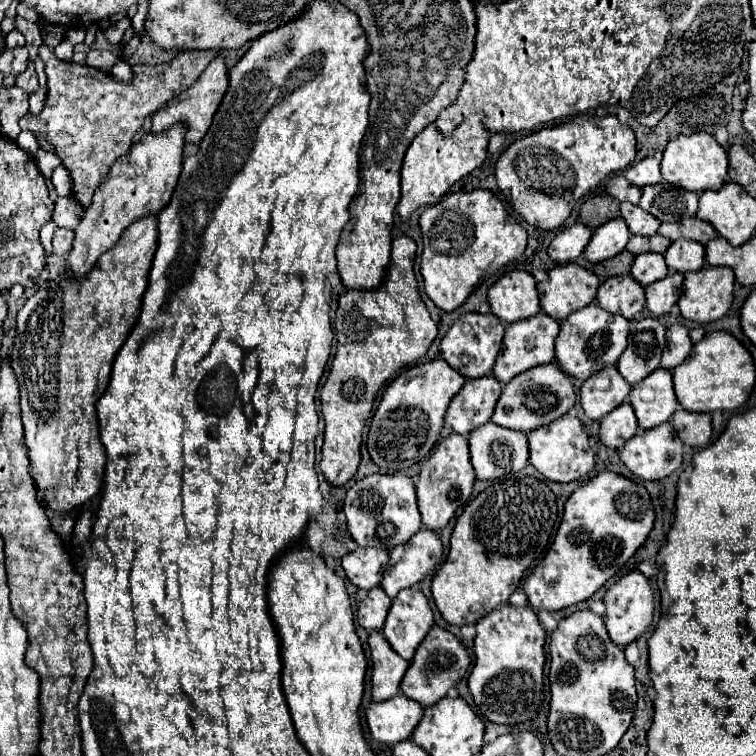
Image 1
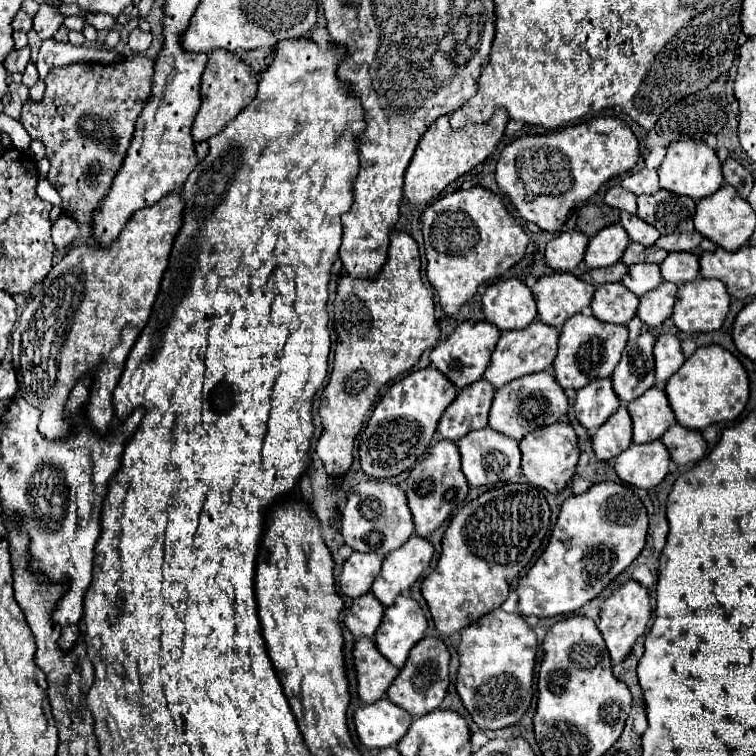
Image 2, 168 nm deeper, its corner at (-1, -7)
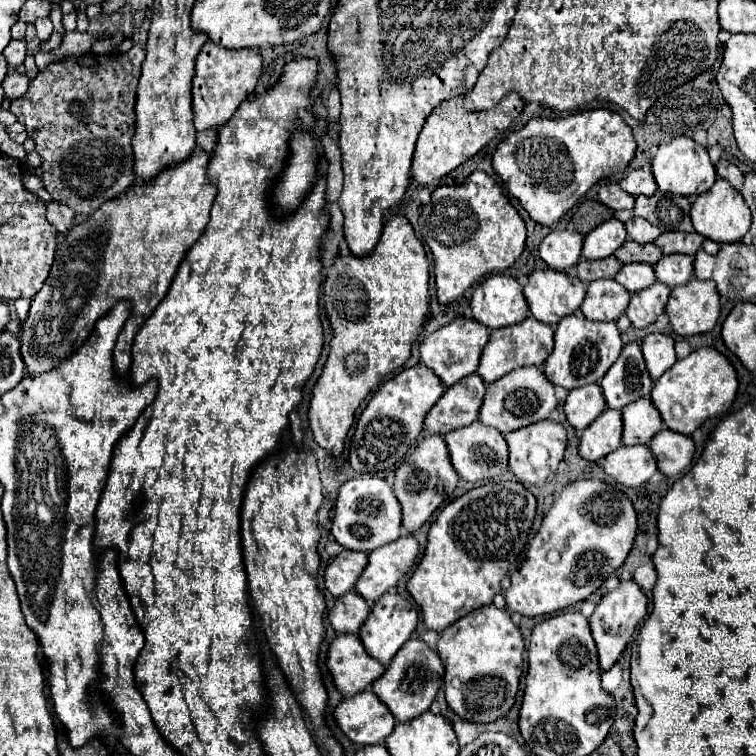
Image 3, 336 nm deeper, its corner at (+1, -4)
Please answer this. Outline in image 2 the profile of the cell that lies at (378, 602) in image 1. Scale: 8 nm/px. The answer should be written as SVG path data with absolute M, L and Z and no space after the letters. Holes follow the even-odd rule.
M367 593L353 601L343 623L355 637L373 637L383 619L383 613L385 607L379 603L379 599L375 599L373 593Z

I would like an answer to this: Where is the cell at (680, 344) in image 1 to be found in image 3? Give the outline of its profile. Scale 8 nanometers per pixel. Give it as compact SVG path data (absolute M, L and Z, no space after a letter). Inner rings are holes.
M649 334L647 338L643 338L641 350L653 380L657 380L663 372L667 372L673 366L673 362L677 362L673 344L675 340L669 334Z

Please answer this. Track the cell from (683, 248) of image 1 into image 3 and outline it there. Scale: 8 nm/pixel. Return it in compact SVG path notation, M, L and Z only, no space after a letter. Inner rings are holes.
M667 254L655 264L657 280L667 286L679 286L693 278L693 256L689 254Z

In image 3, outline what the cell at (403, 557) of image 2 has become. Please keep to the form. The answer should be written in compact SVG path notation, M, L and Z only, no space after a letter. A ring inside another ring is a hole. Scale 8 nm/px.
M403 534L399 540L373 550L361 580L355 584L355 590L369 604L375 604L385 592L393 590L405 574L411 572L417 556L419 542L411 534Z

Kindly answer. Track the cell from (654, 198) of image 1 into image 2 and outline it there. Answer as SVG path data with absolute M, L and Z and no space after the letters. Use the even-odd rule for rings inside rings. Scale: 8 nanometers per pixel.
M661 189L655 195L639 195L637 205L637 217L653 225L661 235L695 229L695 201L691 197L681 197Z

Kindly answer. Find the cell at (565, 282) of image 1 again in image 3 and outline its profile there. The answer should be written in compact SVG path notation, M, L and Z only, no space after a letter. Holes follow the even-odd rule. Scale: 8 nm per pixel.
M551 268L533 272L525 286L529 312L549 326L557 326L563 316L573 314L583 304L585 294L585 282L577 276Z

